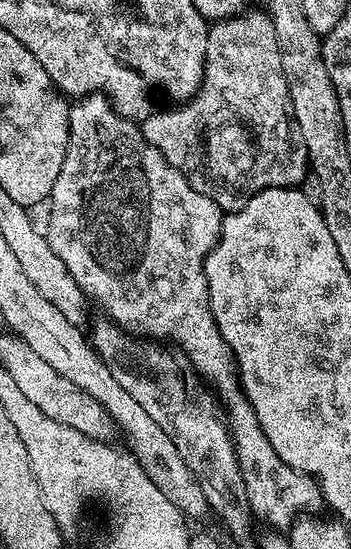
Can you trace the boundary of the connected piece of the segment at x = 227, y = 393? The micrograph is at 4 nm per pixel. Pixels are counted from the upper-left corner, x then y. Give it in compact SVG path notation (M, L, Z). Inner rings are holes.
M103 94L81 96L69 107L69 144L66 146L66 158L62 158L62 170L58 170L58 182L54 182L52 187L52 209L48 212L46 227L50 250L66 262L66 270L70 270L84 295L93 301L96 299L108 311L105 312L107 319L141 338L149 336L157 342L175 342L178 345L179 351L188 357L191 371L211 387L226 413L253 517L257 521L265 520L269 529L287 530L302 514L319 513L325 507L324 498L319 484L311 476L294 470L282 462L278 454L274 454L270 438L262 434L254 406L250 406L240 388L236 359L214 322L204 260L220 239L220 207L206 198L206 194L198 194L188 179L174 170L174 166L170 166L154 146L143 142L104 144L108 136L139 137L141 132L141 125L119 116Z

